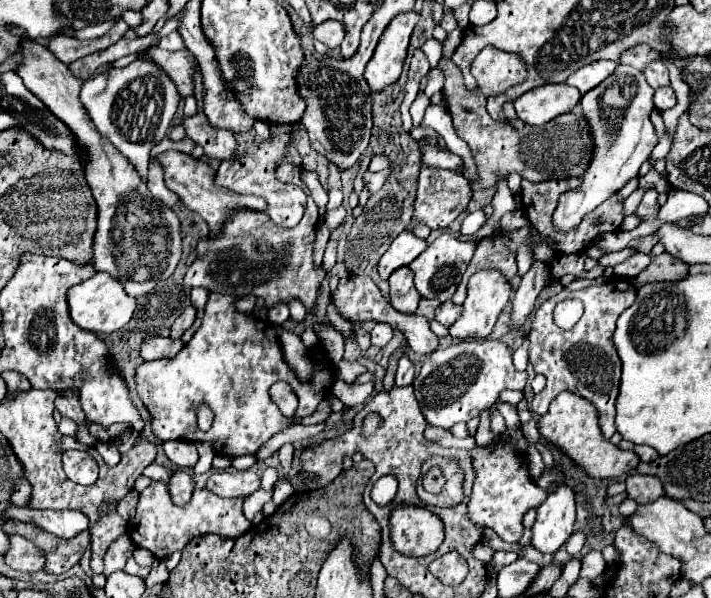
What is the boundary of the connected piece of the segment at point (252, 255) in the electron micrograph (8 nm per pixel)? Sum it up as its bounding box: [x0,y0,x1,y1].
[184,194,326,310]

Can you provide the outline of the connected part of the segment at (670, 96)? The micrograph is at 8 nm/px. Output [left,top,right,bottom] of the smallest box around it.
[654,86,676,110]

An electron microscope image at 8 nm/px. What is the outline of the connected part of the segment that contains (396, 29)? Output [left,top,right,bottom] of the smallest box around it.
[366,10,420,92]

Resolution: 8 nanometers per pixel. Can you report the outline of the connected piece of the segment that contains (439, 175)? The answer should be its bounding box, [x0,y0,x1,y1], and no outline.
[412,166,472,230]

